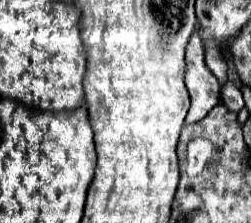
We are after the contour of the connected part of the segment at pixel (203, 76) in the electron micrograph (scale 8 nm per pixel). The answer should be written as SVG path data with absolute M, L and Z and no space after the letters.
M194 30L186 46L186 62L186 86L192 100L186 124L194 124L220 102L220 84L204 62L204 46L198 30Z

